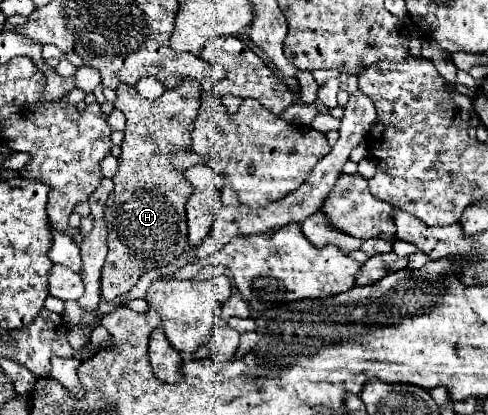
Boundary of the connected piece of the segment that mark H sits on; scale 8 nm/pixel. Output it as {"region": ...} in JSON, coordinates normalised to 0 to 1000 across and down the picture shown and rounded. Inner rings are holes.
{"region":[[[381,198],[365,217],[340,217],[328,236],[303,241],[283,227],[275,207],[246,202],[238,217],[242,236],[234,260],[258,280],[258,313],[250,342],[250,371],[242,376],[242,414],[234,424],[234,458],[217,487],[217,540],[221,540],[221,617],[209,651],[209,723],[234,723],[262,704],[283,670],[320,641],[344,641],[381,602],[381,511],[377,496],[393,467],[393,443],[381,434],[377,410],[361,410],[352,395],[352,366],[381,357],[393,361],[389,318],[410,255],[406,198]]]}

